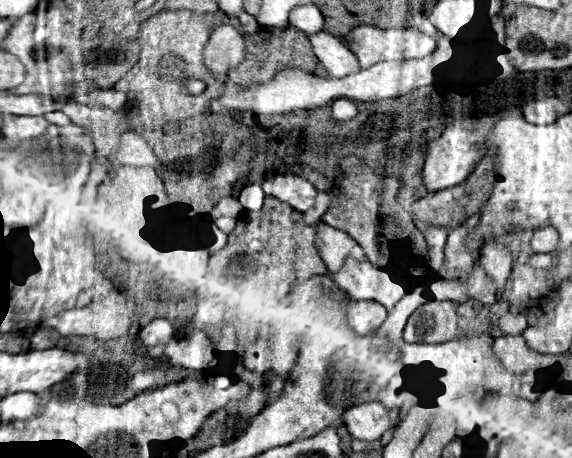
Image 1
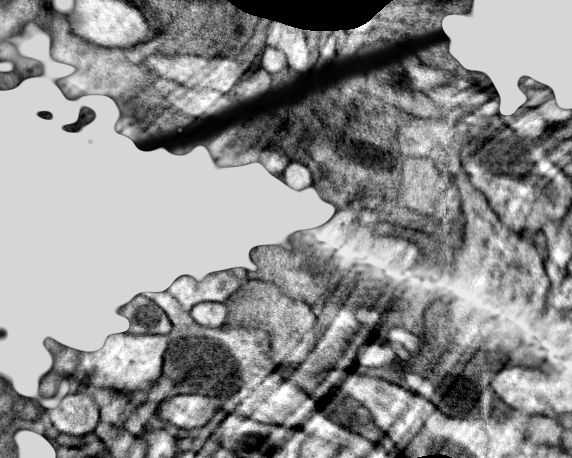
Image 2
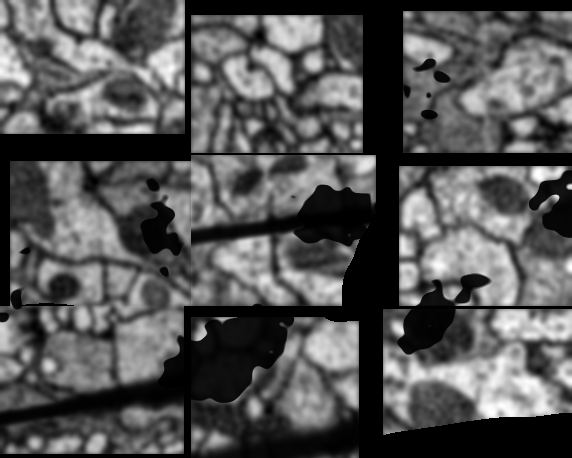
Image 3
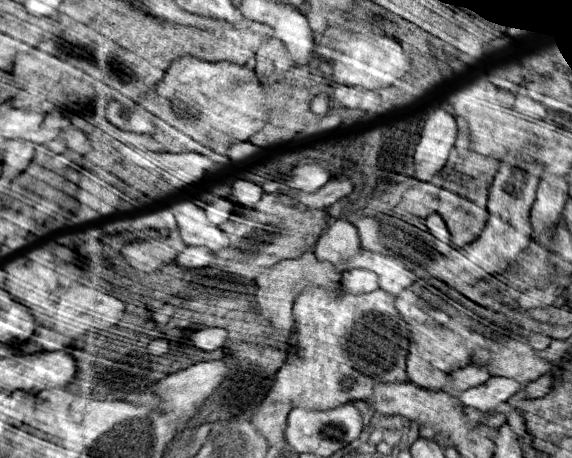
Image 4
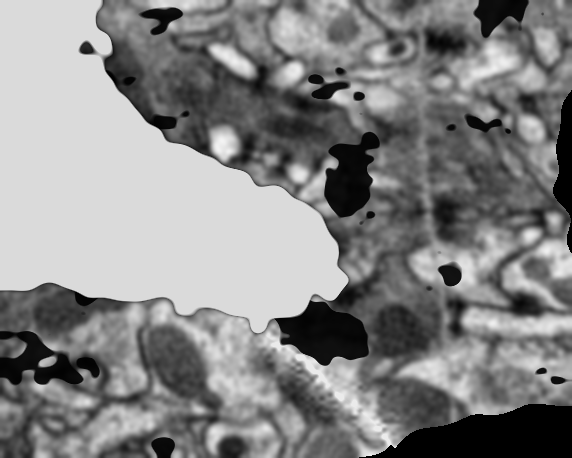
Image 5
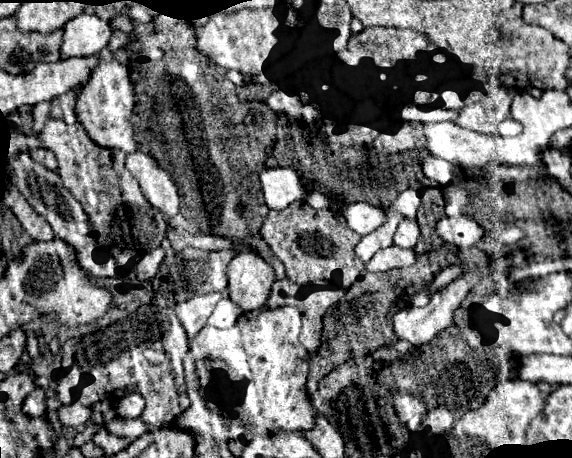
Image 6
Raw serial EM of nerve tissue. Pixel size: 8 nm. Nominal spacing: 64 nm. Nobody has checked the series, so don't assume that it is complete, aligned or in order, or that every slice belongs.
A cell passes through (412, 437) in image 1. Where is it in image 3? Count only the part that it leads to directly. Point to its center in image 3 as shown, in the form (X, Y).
(345, 131)

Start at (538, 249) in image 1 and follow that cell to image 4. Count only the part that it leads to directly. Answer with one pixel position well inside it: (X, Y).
(550, 200)

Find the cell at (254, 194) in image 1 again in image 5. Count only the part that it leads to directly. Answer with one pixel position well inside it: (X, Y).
(272, 159)

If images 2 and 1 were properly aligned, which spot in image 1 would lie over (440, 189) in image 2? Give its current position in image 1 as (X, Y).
(112, 201)

